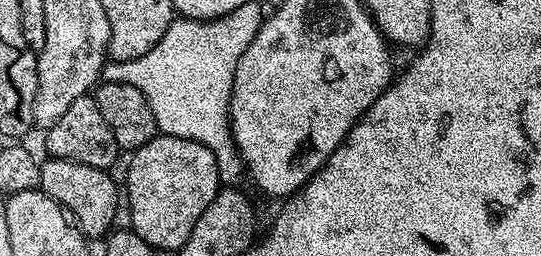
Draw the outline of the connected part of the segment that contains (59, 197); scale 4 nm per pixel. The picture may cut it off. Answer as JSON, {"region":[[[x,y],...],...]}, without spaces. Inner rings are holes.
{"region":[[[45,158],[40,164],[39,190],[56,200],[68,212],[73,223],[89,240],[103,240],[113,230],[116,210],[121,210],[122,195],[116,192],[116,183],[103,167],[91,167],[69,159]]]}

